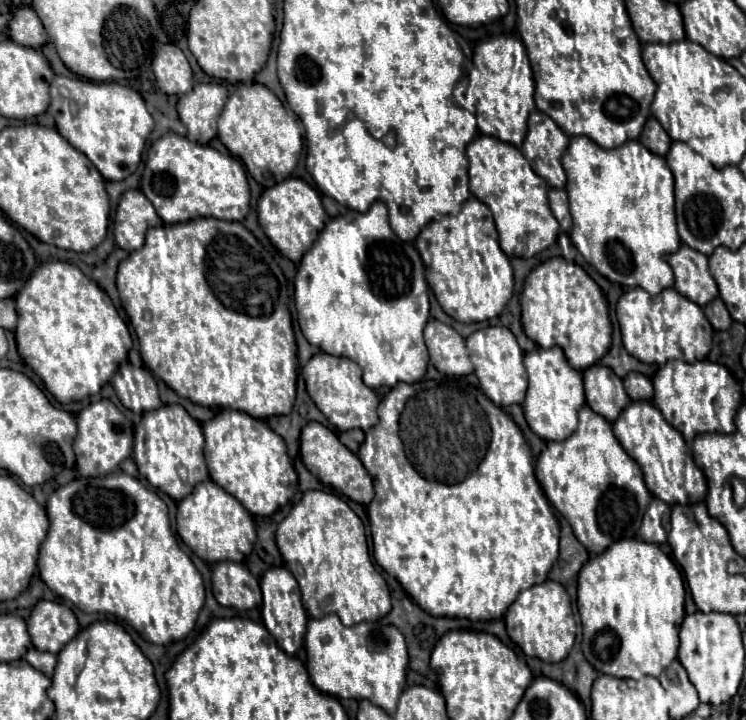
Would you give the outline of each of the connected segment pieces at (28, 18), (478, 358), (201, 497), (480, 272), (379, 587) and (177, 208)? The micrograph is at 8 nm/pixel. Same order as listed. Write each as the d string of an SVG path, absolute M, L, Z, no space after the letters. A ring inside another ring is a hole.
M20 7L10 19L8 29L10 37L18 41L18 45L30 45L38 49L48 41L48 33L32 7Z
M498 325L498 327L486 327L480 331L474 331L466 339L466 349L472 355L474 373L480 379L480 385L482 385L482 391L486 393L486 397L490 397L500 407L524 401L526 387L528 387L526 369L522 365L524 351L518 347L518 341L508 327Z
M206 479L194 487L194 491L178 503L176 531L182 541L204 561L244 561L256 541L256 529L252 515L242 507L238 499L226 493L212 479Z
M470 197L454 215L442 215L426 225L416 237L416 249L426 267L426 281L440 307L462 323L496 317L512 297L514 273L506 253L500 249L498 231L488 205Z
M306 491L278 525L276 543L302 589L302 603L312 619L334 613L344 625L354 625L376 621L390 611L390 591L370 559L364 525L342 497Z
M172 131L154 141L148 149L140 189L164 223L182 223L198 217L244 221L250 207L246 171L236 157L222 155L212 147L198 145Z

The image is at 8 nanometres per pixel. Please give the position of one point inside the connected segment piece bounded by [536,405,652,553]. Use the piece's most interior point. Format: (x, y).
(588, 477)

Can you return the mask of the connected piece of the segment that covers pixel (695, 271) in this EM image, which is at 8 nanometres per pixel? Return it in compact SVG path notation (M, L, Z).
M686 243L676 253L666 255L666 261L674 269L674 289L698 305L706 305L718 295L718 285L708 269L708 257Z

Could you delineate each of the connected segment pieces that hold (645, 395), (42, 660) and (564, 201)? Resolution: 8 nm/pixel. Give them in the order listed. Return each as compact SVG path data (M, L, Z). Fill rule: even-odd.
M630 373L624 377L624 389L628 393L628 397L632 401L640 401L640 399L652 399L654 395L654 387L652 381L640 373Z
M30 647L28 649L28 653L26 653L26 657L24 657L34 669L38 669L38 671L42 671L44 675L52 675L52 671L54 671L54 665L56 665L56 655L54 653L48 653L48 651L38 651L38 649L34 649L34 647Z
M552 187L550 193L548 193L548 199L550 199L552 213L558 219L562 231L570 231L570 227L572 227L572 215L570 215L570 209L568 209L568 195L566 195L566 191Z

